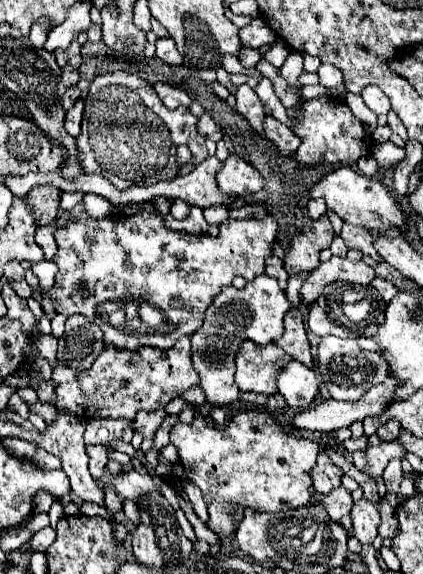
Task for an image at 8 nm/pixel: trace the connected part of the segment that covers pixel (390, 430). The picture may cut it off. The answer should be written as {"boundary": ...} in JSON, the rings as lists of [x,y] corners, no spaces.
{"boundary":[[[391,419],[391,421],[387,421],[385,425],[379,427],[377,435],[379,435],[381,441],[393,441],[393,439],[399,437],[399,431],[401,431],[401,425],[395,419]]]}

